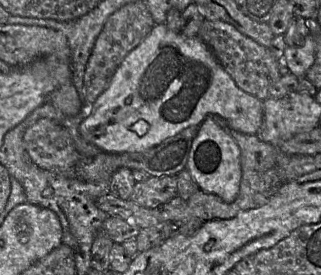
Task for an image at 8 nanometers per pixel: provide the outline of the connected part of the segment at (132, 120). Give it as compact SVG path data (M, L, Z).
M155 24L147 37L125 57L108 88L92 104L79 130L86 142L103 152L134 153L155 147L213 115L228 122L227 130L256 135L263 123L263 101L237 86L199 36L186 37L170 30L166 24Z

